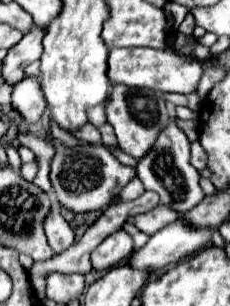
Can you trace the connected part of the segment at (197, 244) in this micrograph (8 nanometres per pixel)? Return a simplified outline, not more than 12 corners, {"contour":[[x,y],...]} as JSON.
{"contour":[[178,218],[126,260],[162,270],[210,244],[212,228]]}

